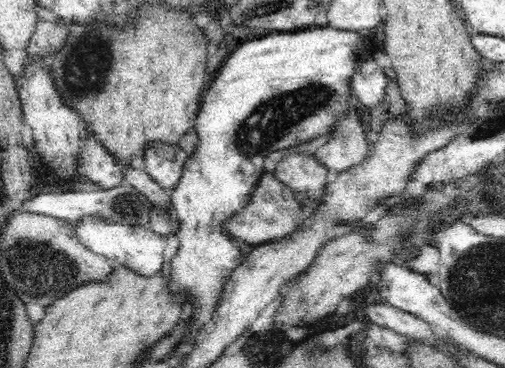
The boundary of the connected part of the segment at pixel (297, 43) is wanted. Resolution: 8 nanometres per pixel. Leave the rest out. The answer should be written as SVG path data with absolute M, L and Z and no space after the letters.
M312 25L294 32L270 32L241 44L211 76L200 109L196 112L194 126L198 132L198 143L188 155L178 183L173 185L171 199L178 218L182 220L182 231L176 233L180 247L170 263L170 284L172 288L186 286L190 295L196 296L197 306L203 307L196 311L196 327L192 329L190 337L199 332L200 325L210 319L214 306L219 302L223 277L238 265L234 258L240 250L219 229L221 219L250 201L254 186L265 172L263 166L270 153L324 136L333 126L338 112L350 101L352 95L349 79L354 59L362 53L374 51L371 39L370 34L337 30L330 25Z

